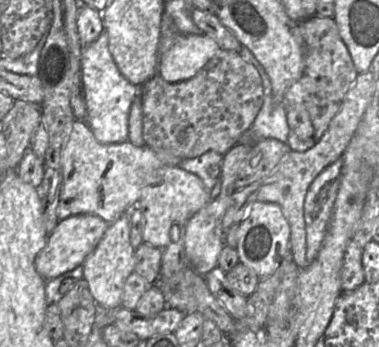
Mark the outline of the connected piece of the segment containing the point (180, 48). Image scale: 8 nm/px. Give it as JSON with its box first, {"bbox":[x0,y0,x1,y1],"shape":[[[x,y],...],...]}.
{"bbox":[158,34,221,83],"shape":[[[180,34],[176,42],[160,54],[158,75],[170,83],[193,78],[221,48],[204,34]]]}

